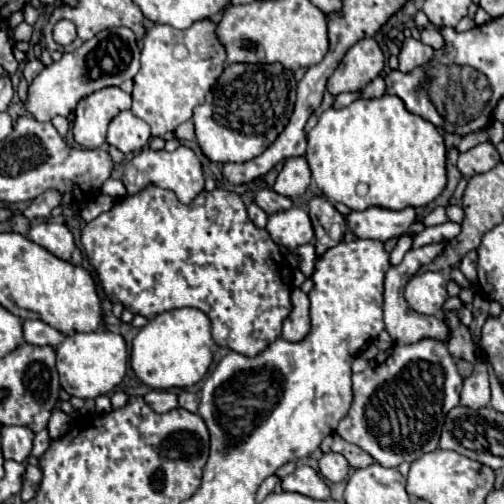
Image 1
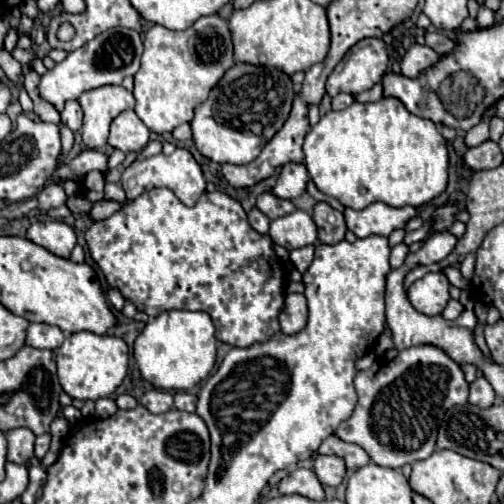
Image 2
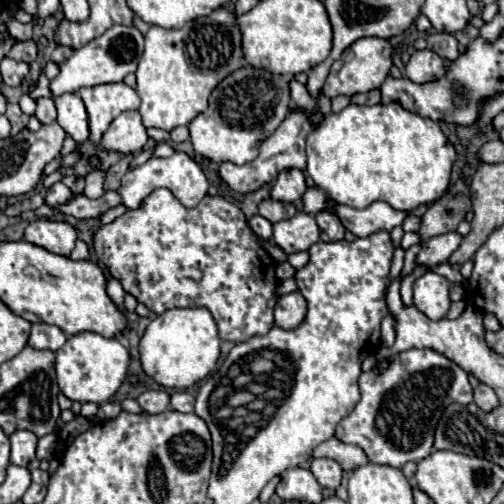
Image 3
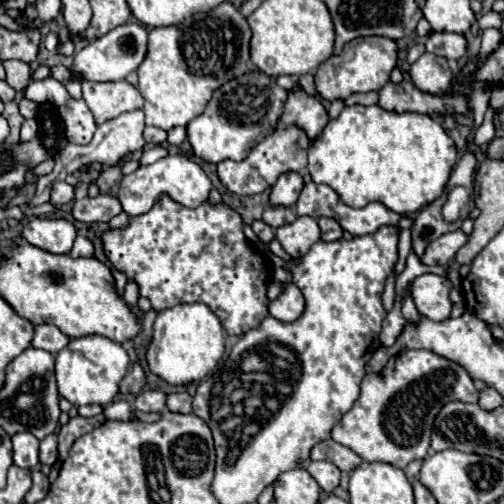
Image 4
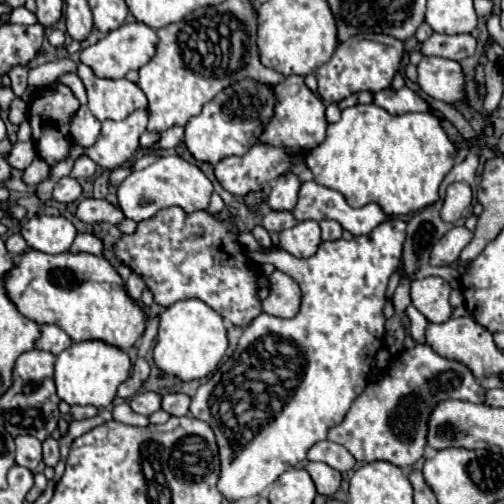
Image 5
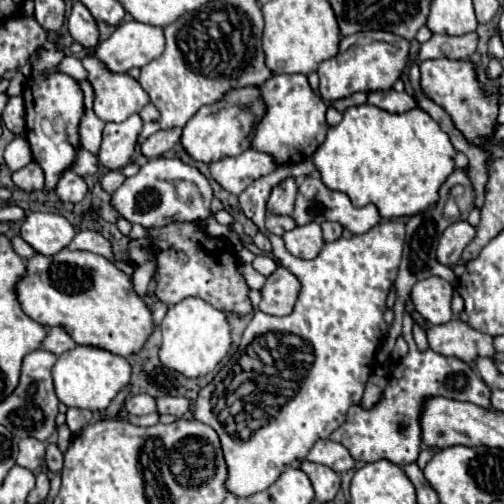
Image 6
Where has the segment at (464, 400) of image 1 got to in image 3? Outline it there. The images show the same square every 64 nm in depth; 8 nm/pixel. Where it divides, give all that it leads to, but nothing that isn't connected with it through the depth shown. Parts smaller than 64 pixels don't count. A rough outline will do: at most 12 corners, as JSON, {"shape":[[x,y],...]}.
{"shape":[[482,382],[474,388],[474,404],[490,412],[498,402],[496,392]]}

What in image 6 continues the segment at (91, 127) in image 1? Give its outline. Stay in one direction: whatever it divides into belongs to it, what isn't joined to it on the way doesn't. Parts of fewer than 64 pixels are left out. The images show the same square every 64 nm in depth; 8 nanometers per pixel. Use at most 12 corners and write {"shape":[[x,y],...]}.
{"shape":[[82,60],[104,122],[138,114],[148,94],[128,74]]}

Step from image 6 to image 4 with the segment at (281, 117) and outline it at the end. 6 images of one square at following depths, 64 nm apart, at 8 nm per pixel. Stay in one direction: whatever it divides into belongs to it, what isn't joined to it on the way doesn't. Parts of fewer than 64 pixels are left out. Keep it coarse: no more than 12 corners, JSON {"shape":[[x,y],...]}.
{"shape":[[298,90],[288,94],[278,128],[304,128],[314,140],[328,124],[316,98]]}

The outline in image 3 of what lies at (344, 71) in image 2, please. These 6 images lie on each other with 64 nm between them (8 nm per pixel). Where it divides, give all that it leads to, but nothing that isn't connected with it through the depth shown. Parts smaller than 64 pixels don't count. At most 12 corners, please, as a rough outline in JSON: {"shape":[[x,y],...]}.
{"shape":[[360,38],[342,54],[322,94],[380,88],[392,66],[388,40]]}

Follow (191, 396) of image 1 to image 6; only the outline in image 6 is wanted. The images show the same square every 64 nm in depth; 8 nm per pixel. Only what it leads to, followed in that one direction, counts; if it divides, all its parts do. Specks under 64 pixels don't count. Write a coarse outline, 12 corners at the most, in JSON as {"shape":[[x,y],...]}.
{"shape":[[184,396],[158,398],[158,414],[180,418],[188,412]]}

